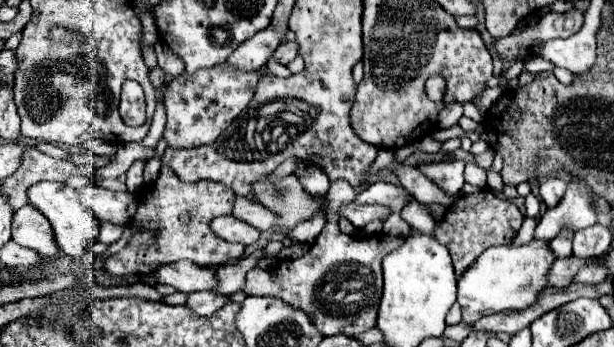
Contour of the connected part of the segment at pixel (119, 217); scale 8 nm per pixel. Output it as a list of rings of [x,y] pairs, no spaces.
[[[94,184],[80,189],[80,199],[90,211],[96,213],[100,221],[114,225],[130,223],[138,207],[138,201],[132,193],[116,193]]]

